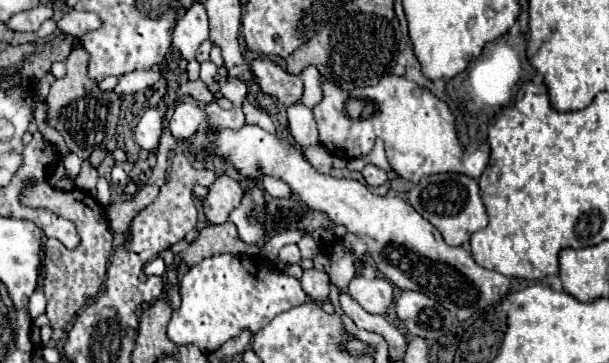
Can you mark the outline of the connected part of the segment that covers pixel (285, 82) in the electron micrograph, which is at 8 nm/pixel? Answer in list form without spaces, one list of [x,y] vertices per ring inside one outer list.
[[[258,58],[252,62],[252,68],[256,72],[256,78],[260,82],[260,88],[278,98],[280,104],[284,106],[292,106],[298,104],[302,100],[302,92],[304,92],[304,84],[300,76],[288,74],[284,72],[278,64],[266,60],[266,58]]]

